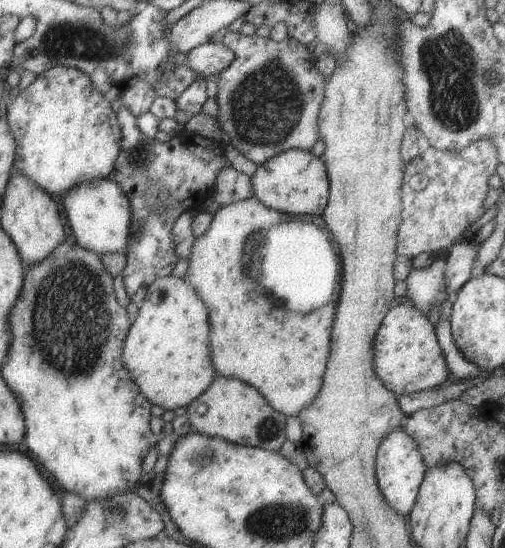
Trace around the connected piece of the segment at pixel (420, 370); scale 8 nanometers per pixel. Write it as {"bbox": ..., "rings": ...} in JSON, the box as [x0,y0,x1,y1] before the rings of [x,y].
{"bbox":[372,303,450,397],"rings":[[[411,303],[392,305],[375,333],[372,349],[376,375],[397,397],[437,388],[450,374],[436,337],[435,325]]]}

